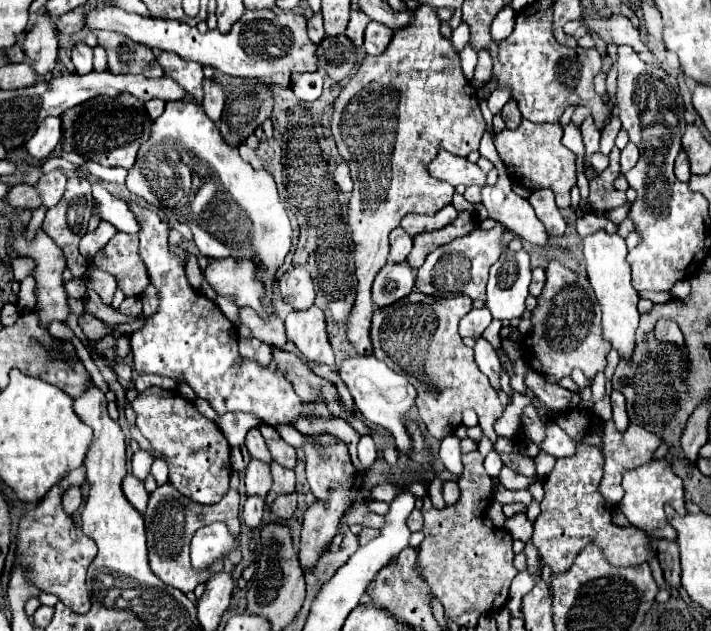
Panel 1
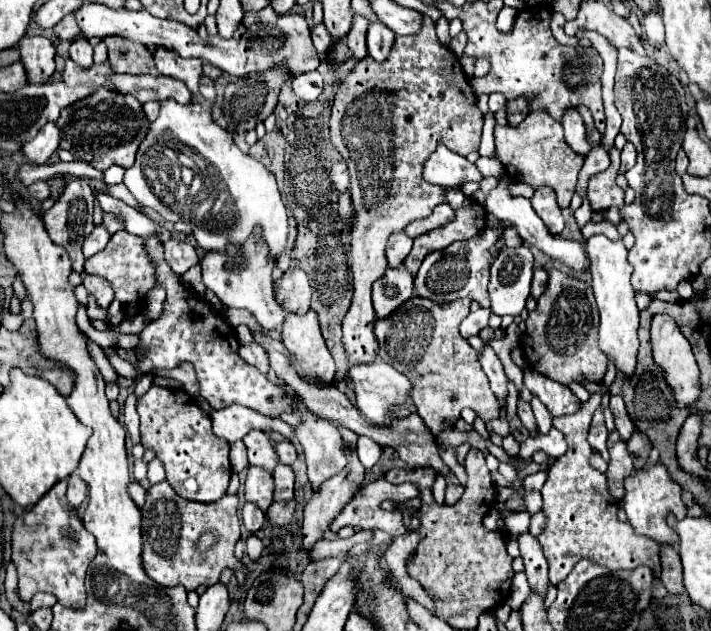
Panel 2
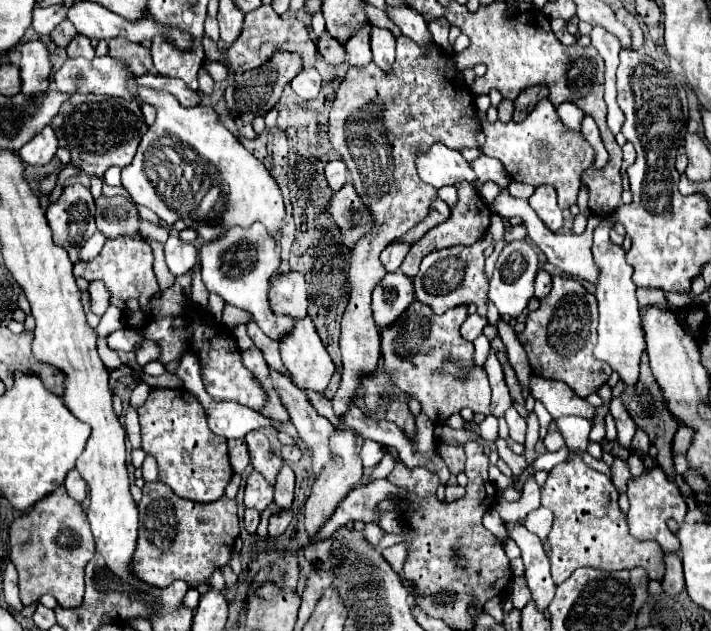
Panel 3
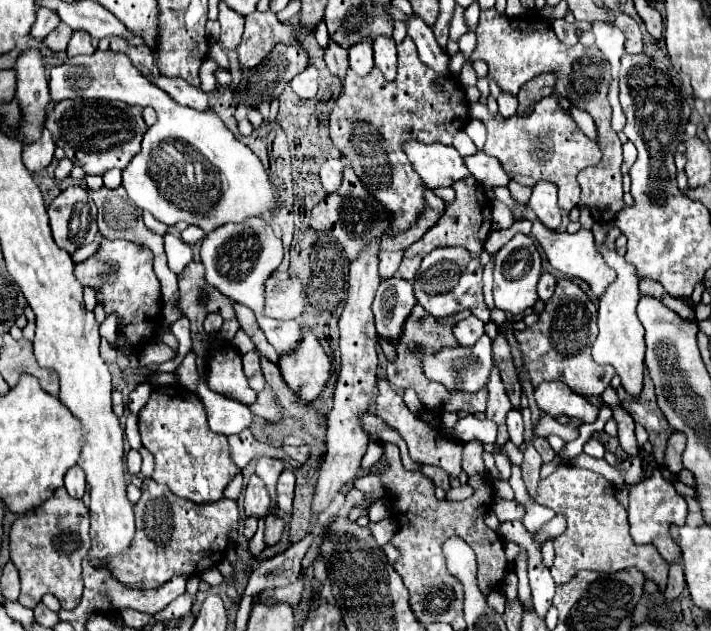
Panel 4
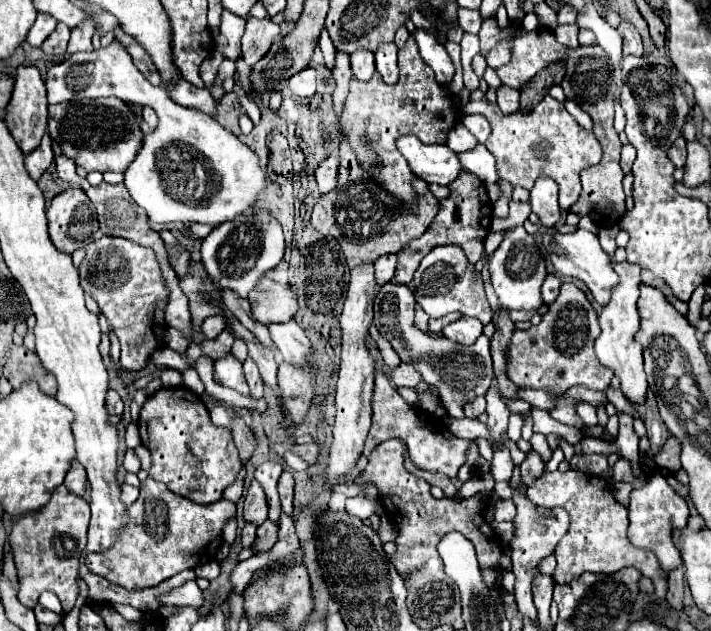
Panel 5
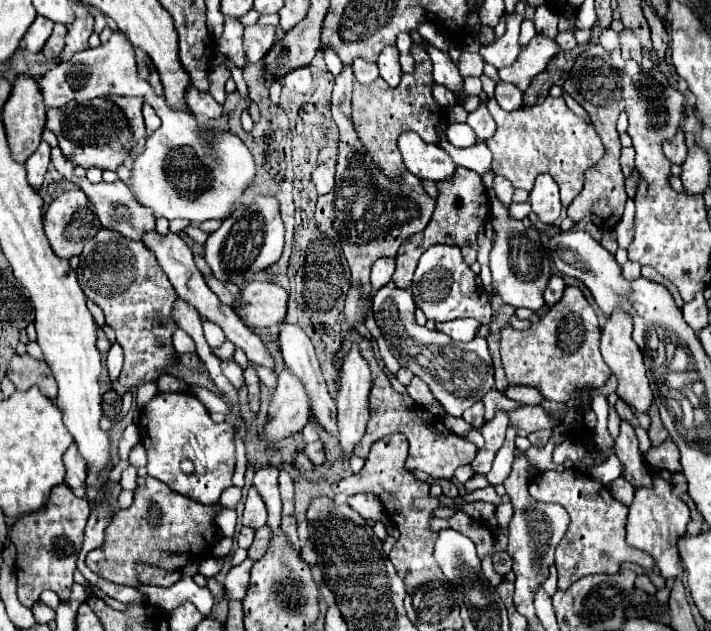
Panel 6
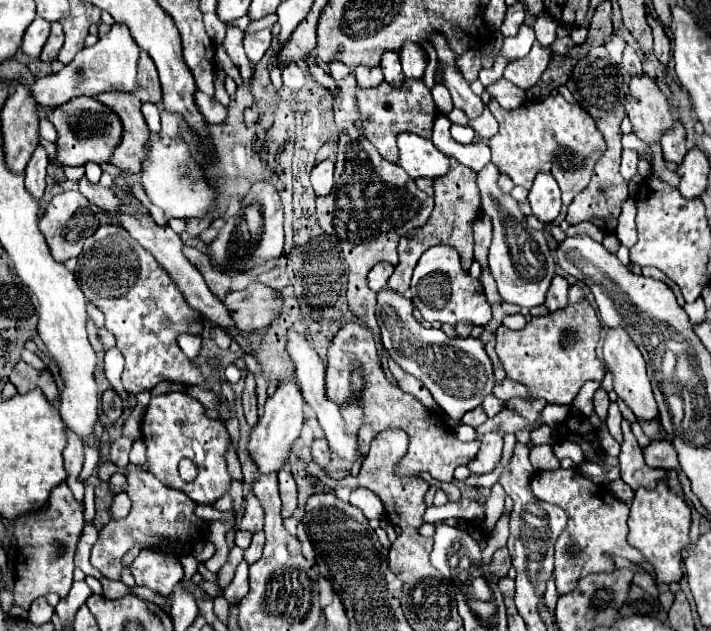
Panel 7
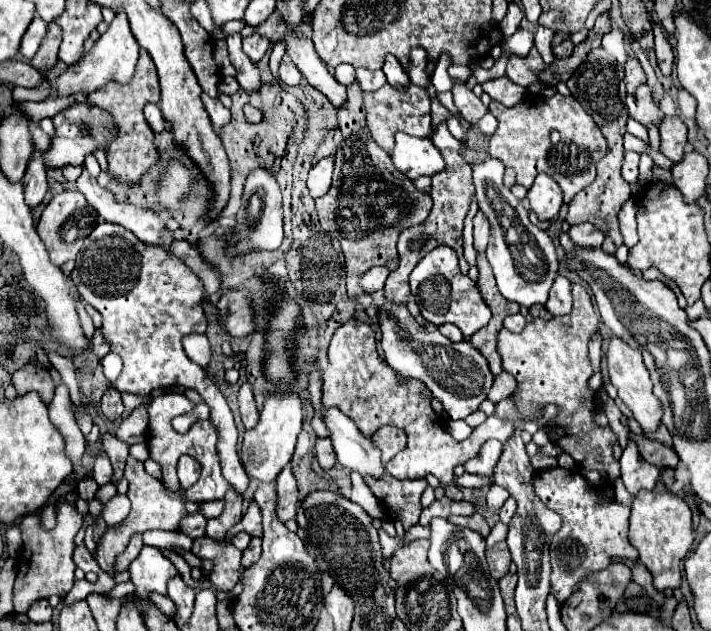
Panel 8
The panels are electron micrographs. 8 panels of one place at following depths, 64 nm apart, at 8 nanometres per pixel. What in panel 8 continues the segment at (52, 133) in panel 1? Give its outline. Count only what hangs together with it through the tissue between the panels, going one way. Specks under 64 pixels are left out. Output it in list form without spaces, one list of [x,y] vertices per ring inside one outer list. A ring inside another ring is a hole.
[[[38,148],[34,150],[34,154],[32,154],[30,162],[28,162],[26,174],[22,178],[22,184],[24,184],[24,192],[26,192],[28,204],[32,204],[32,208],[36,208],[44,200],[46,190],[48,190],[44,152],[42,150],[38,150]]]

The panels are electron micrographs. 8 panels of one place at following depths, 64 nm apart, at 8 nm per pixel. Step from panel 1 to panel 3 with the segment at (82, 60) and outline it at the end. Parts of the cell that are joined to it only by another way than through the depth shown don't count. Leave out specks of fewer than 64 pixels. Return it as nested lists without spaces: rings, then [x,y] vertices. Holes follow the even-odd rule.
[[[82,34],[74,36],[74,40],[66,46],[66,52],[68,52],[70,58],[76,58],[76,56],[82,56],[82,58],[88,58],[88,60],[94,58],[94,48],[92,48],[90,40]]]

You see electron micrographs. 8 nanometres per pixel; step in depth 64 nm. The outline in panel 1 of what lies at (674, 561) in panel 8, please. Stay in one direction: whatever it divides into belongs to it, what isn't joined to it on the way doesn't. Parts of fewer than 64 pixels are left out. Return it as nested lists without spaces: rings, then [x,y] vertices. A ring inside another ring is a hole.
[[[652,460],[648,464],[642,464],[640,468],[626,470],[622,476],[622,488],[624,498],[618,504],[618,510],[630,520],[632,526],[644,530],[646,534],[654,538],[668,538],[676,540],[676,530],[668,522],[664,514],[664,504],[672,504],[678,514],[686,514],[684,508],[684,482],[672,472],[672,464],[668,460]]]

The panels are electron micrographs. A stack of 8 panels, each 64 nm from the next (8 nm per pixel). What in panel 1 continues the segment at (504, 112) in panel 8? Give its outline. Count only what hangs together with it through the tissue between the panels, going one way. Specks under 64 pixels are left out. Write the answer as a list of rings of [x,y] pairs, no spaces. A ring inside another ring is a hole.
[[[522,120],[516,130],[502,130],[494,136],[494,146],[508,168],[512,182],[518,186],[540,190],[548,188],[556,196],[558,208],[570,206],[570,190],[576,184],[576,154],[572,154],[562,142],[562,126],[560,124],[532,124]]]

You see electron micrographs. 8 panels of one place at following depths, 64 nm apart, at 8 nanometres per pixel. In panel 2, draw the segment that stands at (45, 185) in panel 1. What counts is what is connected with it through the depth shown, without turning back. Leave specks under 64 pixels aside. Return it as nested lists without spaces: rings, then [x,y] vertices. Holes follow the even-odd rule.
[[[54,174],[54,176],[48,178],[46,182],[48,182],[48,186],[50,186],[50,198],[52,198],[52,200],[58,200],[60,194],[64,192],[64,186],[66,186],[64,174]]]

